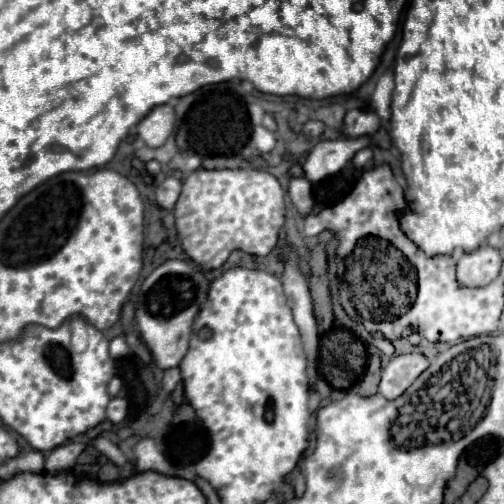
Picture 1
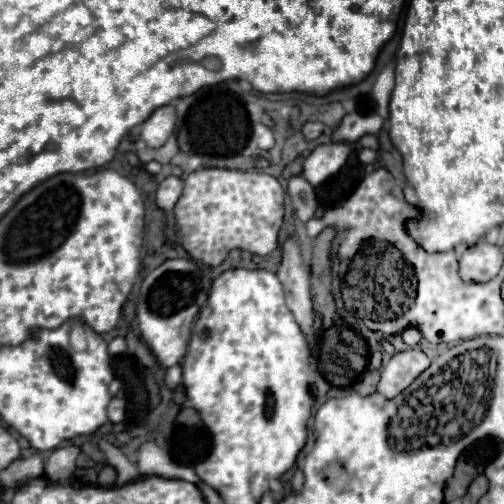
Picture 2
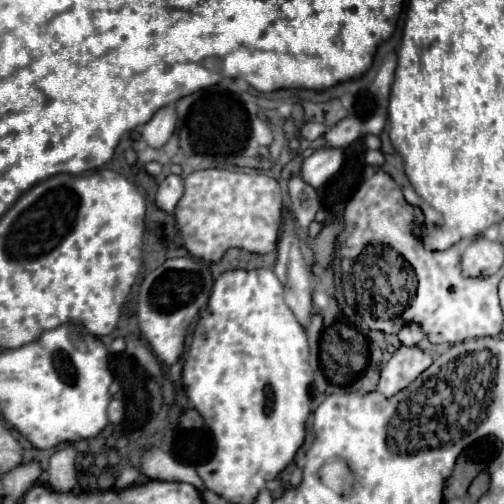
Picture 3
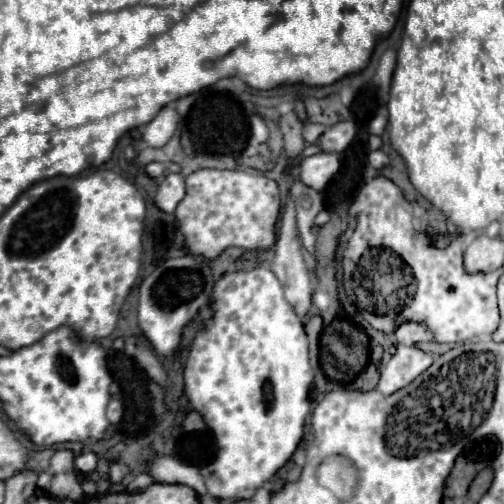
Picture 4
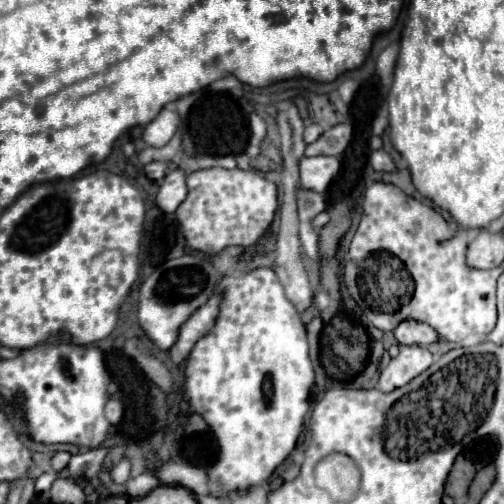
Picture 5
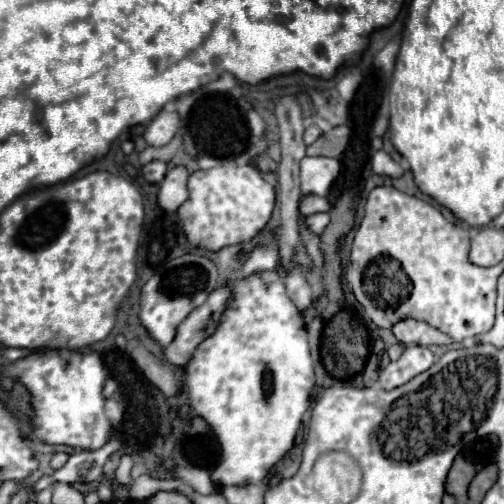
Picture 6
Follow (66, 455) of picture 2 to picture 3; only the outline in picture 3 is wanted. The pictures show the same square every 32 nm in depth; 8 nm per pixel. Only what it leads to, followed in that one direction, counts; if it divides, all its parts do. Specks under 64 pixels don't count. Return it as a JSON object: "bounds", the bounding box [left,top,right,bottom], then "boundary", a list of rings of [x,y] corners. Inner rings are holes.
{"bounds":[48,446,76,488],"boundary":[[[66,446],[62,450],[56,450],[50,456],[48,482],[52,486],[76,488],[74,486],[74,458],[76,458],[76,448],[72,448],[72,446]]]}

